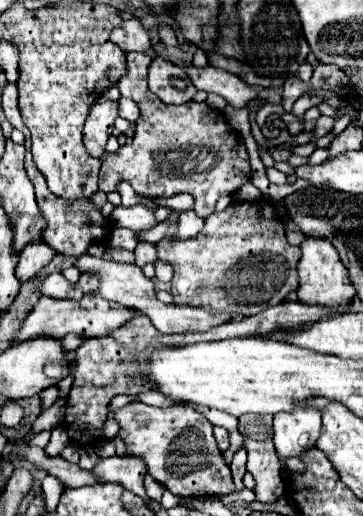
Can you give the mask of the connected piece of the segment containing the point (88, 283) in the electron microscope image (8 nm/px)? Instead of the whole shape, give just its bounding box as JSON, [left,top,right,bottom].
[76,273,100,293]

